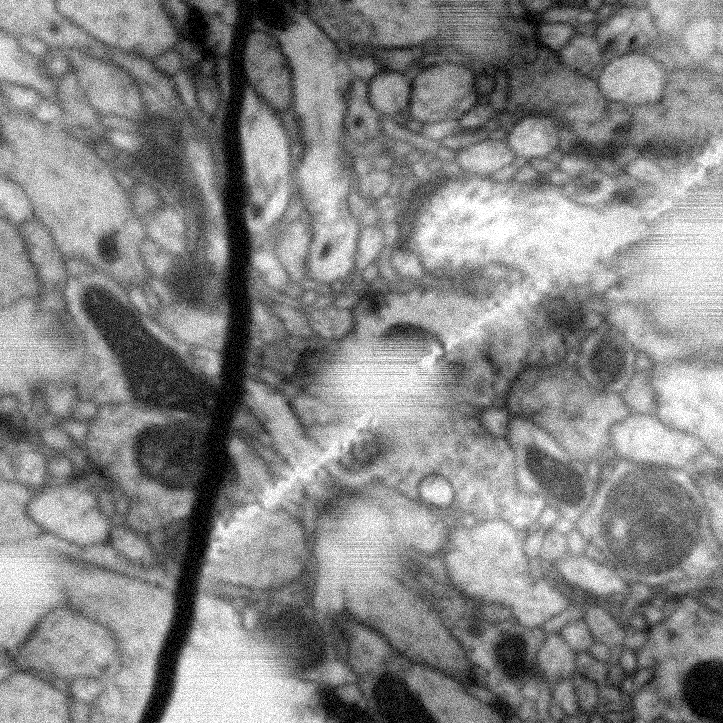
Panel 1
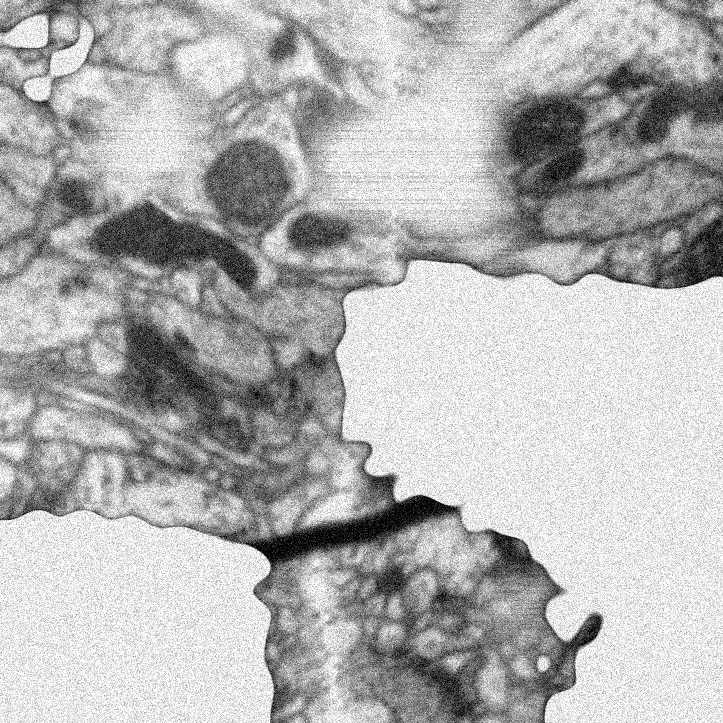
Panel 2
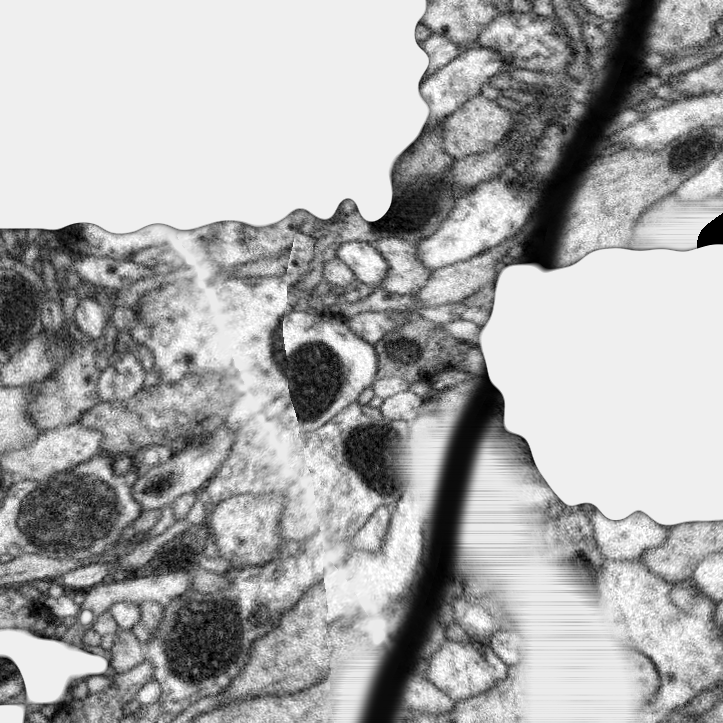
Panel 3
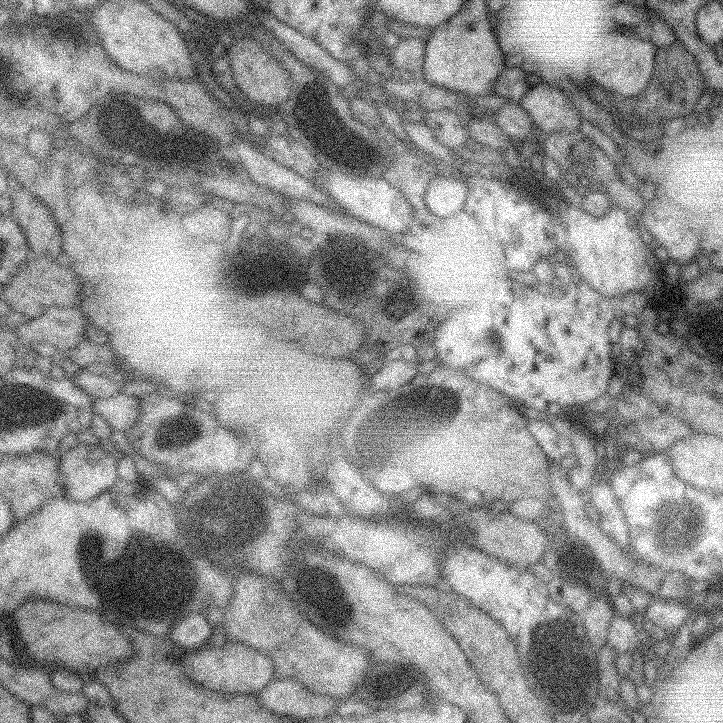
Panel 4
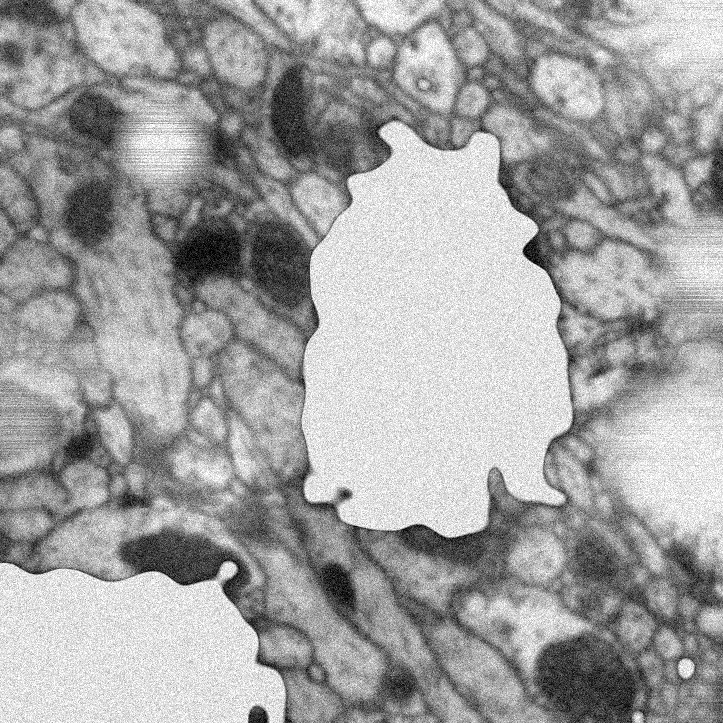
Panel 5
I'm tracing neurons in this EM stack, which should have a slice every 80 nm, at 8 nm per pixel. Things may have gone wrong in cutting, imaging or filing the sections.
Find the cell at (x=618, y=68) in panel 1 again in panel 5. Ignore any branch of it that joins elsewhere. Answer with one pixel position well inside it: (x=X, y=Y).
(x=570, y=85)

